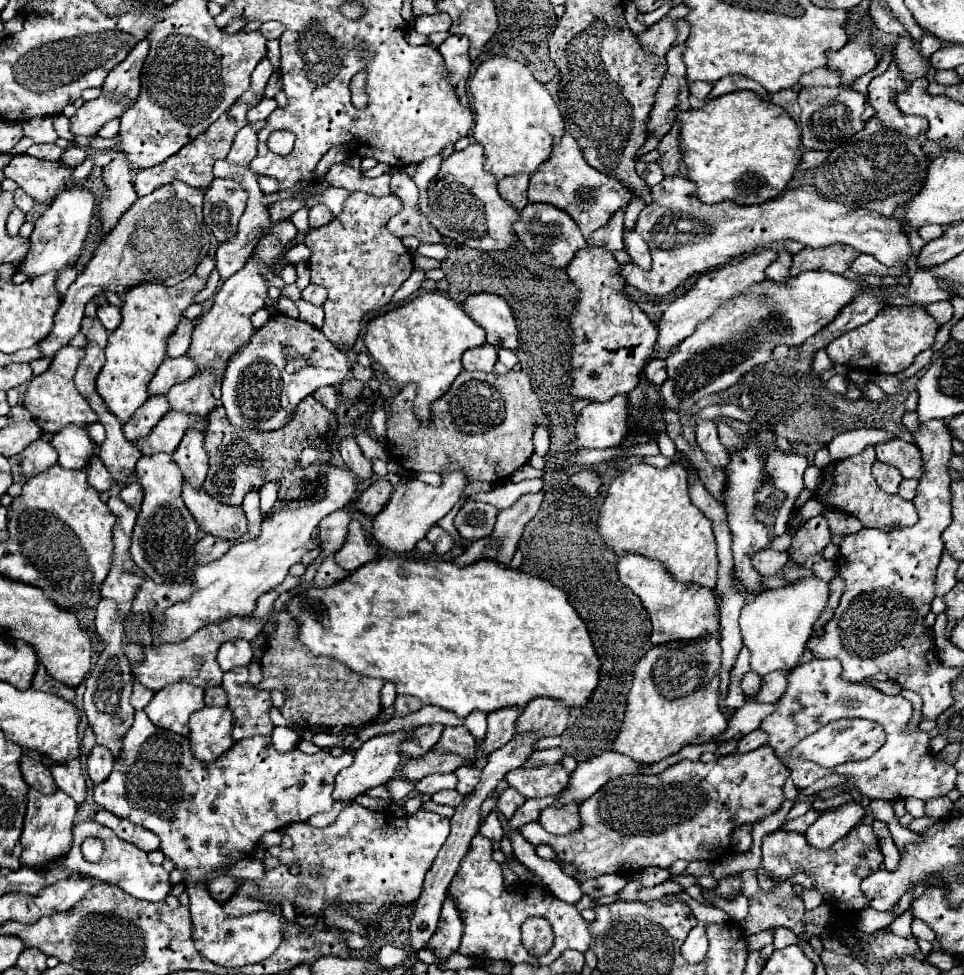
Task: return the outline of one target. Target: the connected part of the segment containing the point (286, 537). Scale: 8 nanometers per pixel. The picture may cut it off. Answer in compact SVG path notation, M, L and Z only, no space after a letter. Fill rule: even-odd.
M330 466L326 480L322 482L326 496L312 500L290 500L282 502L282 506L270 514L262 522L262 534L252 542L234 544L222 558L210 564L196 564L192 584L194 592L188 600L172 604L162 622L160 638L162 642L182 642L190 638L196 630L220 624L232 616L250 616L256 608L256 598L270 588L284 582L290 566L298 564L300 558L314 548L314 532L320 520L326 514L332 514L338 508L344 508L346 502L354 498L356 482L352 472L346 472L338 466Z

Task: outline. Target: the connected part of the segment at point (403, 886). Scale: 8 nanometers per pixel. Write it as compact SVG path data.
M350 802L344 812L338 814L336 822L326 828L314 828L304 822L286 826L284 832L294 840L294 862L300 866L300 874L290 874L290 868L286 864L264 868L264 878L254 880L256 888L248 892L250 898L258 898L260 902L268 902L272 906L282 906L282 902L290 902L296 914L304 918L322 918L328 904L354 904L338 908L368 930L372 926L382 926L384 914L392 906L410 906L416 902L416 898L420 898L424 876L430 870L438 850L450 836L450 820L422 808L408 818L398 818L386 812L372 812L356 802Z

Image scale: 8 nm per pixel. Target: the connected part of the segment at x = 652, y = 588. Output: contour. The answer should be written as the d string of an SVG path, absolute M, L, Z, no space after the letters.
M628 552L626 556L618 558L618 576L620 580L644 602L644 608L652 620L652 644L666 644L666 642L692 642L696 638L706 638L712 634L720 638L720 614L718 614L718 600L710 588L698 584L680 584L674 580L660 562L638 556Z

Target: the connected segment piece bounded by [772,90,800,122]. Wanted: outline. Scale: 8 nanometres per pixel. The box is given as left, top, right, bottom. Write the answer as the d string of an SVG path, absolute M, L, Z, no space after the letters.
M782 90L782 92L776 92L774 96L772 96L772 102L774 104L778 104L780 108L784 108L796 122L798 122L798 118L800 118L800 106L798 106L798 102L796 102L796 92L794 90Z

